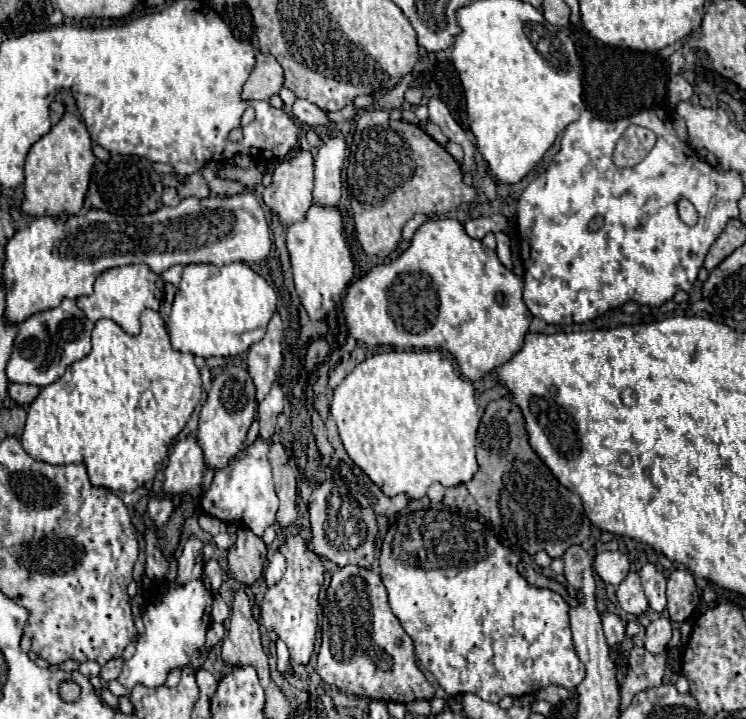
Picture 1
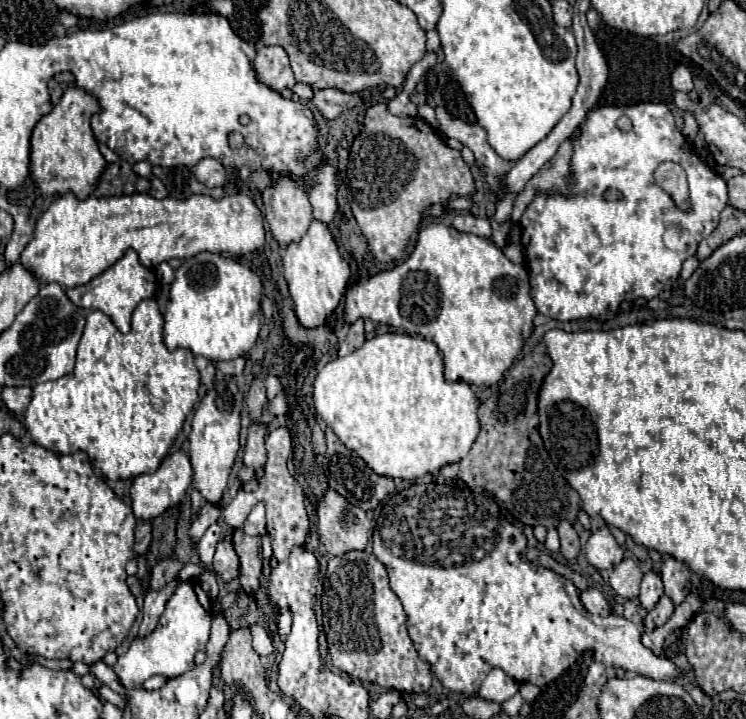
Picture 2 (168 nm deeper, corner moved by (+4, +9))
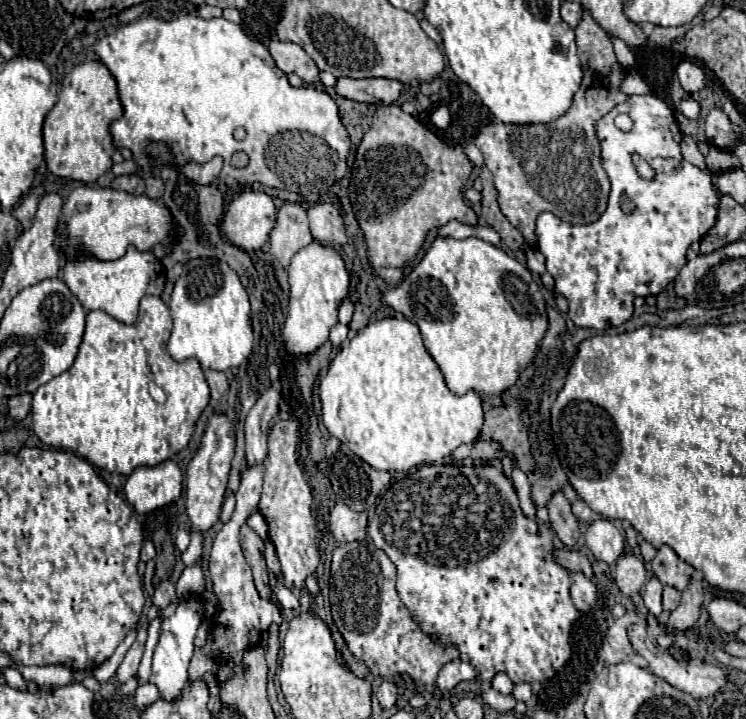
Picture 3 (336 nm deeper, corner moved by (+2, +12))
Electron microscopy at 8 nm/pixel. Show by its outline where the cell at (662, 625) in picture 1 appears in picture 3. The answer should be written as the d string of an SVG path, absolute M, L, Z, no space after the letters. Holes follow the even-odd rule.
M664 586L662 604L664 604L664 610L666 610L666 612L676 610L676 606L680 604L680 592L678 592L676 588L672 588L672 586Z

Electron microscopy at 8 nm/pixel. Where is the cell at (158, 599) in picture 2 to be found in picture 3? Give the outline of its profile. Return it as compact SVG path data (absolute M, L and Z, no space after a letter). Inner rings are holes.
M148 624L142 626L142 630L138 630L138 636L136 636L136 642L132 644L132 648L126 652L122 664L118 666L116 670L116 682L118 684L124 684L128 678L132 678L138 670L138 664L142 660L142 652L144 652L144 644L146 644L146 628Z

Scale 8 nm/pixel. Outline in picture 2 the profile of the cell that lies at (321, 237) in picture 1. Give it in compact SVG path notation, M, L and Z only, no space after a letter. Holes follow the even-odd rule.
M312 219L306 235L298 243L288 245L282 263L298 321L304 327L322 325L326 317L338 307L342 295L346 293L346 283L350 279L350 265L342 257L330 227L318 219Z

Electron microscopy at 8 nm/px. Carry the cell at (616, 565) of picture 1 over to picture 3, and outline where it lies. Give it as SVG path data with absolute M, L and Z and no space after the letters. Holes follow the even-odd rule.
M606 518L594 520L586 530L586 544L592 550L594 558L614 564L624 550L624 538L620 530Z

